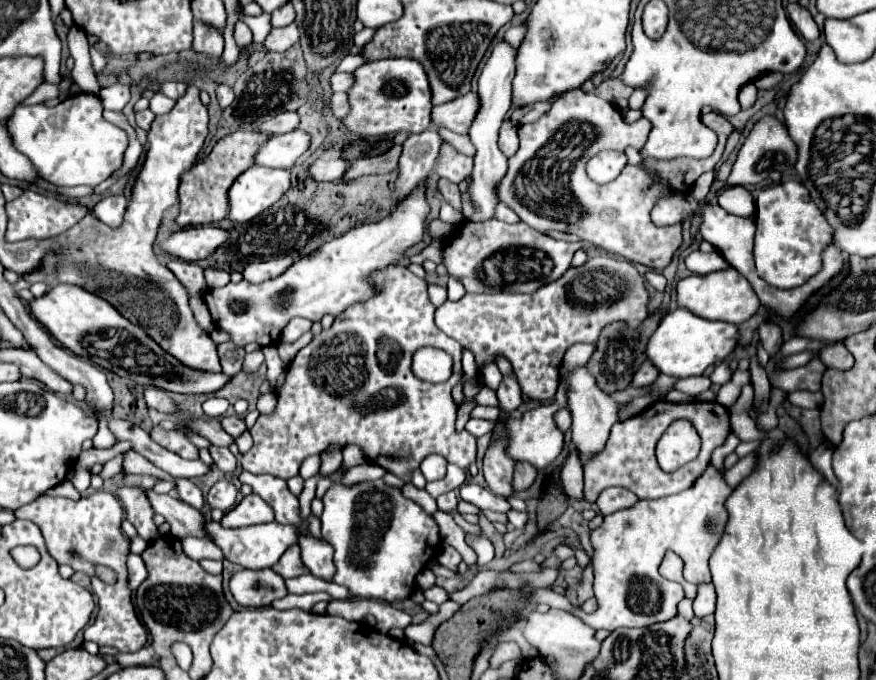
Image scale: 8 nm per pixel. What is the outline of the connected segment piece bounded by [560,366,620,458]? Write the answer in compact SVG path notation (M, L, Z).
M586 366L568 370L560 374L560 382L566 386L566 400L568 400L568 410L572 414L572 446L580 452L582 458L588 458L600 448L604 448L610 428L616 422L616 412L620 404L616 404L612 398L608 398L598 386L594 376L588 372Z

